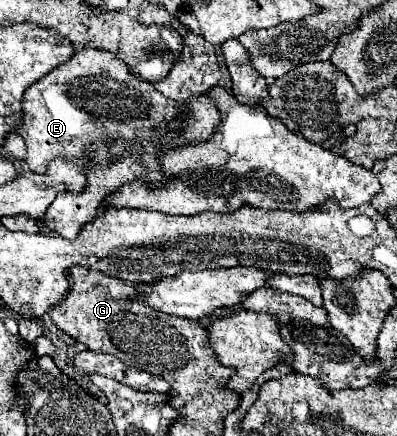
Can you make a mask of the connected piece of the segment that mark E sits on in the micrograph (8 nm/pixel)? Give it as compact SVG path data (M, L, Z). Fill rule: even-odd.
M100 49L76 51L70 61L26 89L22 103L24 125L18 133L28 147L28 167L34 173L46 173L48 163L54 159L86 161L86 189L82 189L82 193L60 193L60 199L54 199L42 223L50 231L72 241L84 225L106 209L106 197L116 193L122 185L144 181L150 189L162 187L166 173L160 165L160 145L172 143L180 147L188 143L204 143L220 123L220 111L208 95L188 99L188 119L184 119L184 109L184 103L168 101L168 97L158 93L152 83L132 77L132 71L122 61ZM176 117L184 119L180 135L170 131L170 123ZM116 141L124 141L132 147L146 141L146 145L112 161L110 145Z

